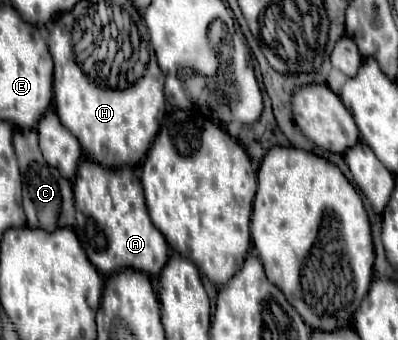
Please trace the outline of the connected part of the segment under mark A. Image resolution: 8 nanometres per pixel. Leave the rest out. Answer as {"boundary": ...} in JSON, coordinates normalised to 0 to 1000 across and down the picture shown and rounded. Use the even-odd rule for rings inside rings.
{"boundary":[[[209,468],[183,526],[183,568],[193,691],[219,756],[254,797],[254,809],[279,809],[309,785],[359,797],[379,815],[405,803],[420,774],[425,726],[420,709],[410,709],[410,685],[379,662],[359,550],[344,538],[344,521],[324,485],[304,485],[299,497],[259,497],[259,485]]]}

